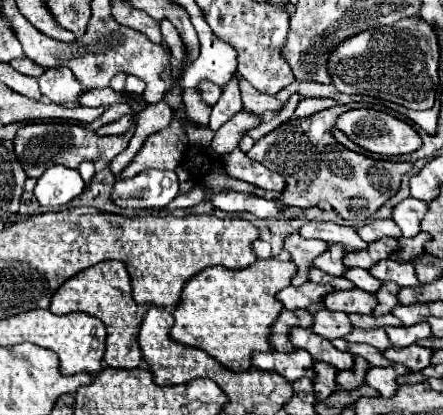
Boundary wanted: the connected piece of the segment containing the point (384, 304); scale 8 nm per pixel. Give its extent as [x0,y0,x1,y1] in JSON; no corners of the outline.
[373,281,399,317]

